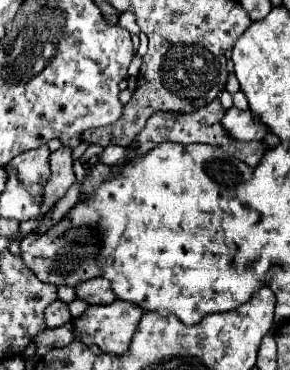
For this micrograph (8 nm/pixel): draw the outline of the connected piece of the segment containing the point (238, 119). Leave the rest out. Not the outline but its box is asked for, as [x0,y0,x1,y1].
[224,108,266,142]

